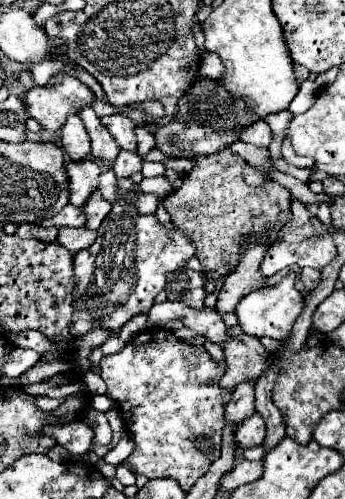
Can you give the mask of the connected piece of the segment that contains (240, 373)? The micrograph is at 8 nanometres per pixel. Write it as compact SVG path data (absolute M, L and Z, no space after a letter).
M246 333L240 337L230 337L222 349L228 371L220 385L226 389L232 389L244 381L256 383L256 379L260 379L260 375L268 369L268 351L258 337Z

